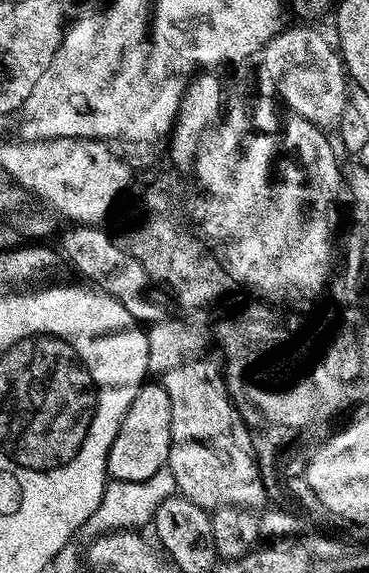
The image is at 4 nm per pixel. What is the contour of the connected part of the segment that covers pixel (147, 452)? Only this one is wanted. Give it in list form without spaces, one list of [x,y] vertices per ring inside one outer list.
[[[143,384],[139,389],[110,448],[108,473],[115,481],[152,479],[156,471],[167,468],[172,435],[172,399],[168,399],[168,391],[164,391],[162,384],[150,384]]]

